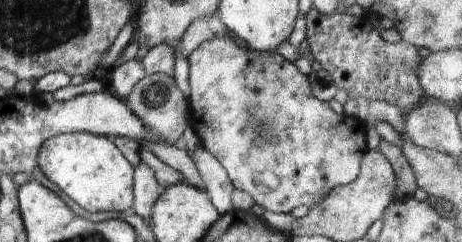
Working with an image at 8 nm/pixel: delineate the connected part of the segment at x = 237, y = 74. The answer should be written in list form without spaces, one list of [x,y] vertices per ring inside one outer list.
[[[227,34],[213,37],[213,39],[201,43],[187,58],[190,67],[190,93],[187,98],[190,105],[189,123],[199,137],[200,144],[213,157],[216,157],[219,163],[226,169],[234,189],[243,190],[245,193],[248,193],[253,198],[255,204],[273,213],[289,214],[295,207],[299,207],[299,205],[312,207],[318,201],[324,200],[334,187],[347,185],[359,175],[360,163],[367,150],[365,145],[365,126],[367,123],[357,116],[350,116],[346,113],[337,114],[329,106],[329,102],[313,97],[308,76],[303,75],[293,62],[283,58],[277,52],[258,52],[251,49],[242,49]]]

